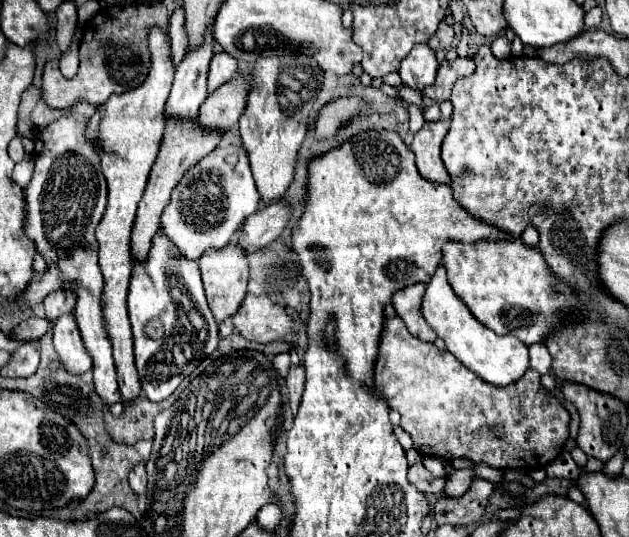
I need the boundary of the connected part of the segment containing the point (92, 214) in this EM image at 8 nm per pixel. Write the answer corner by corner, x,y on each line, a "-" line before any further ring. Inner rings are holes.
76,102
72,106
72,114
68,118
60,118
50,126
38,130
34,140
34,160
36,170
32,182
26,186
26,202
28,202
28,236
34,238
38,252
48,256
50,270
42,276
42,280
32,280
30,286
22,292
22,298
16,300
18,306
32,308
42,302
46,294
58,288
72,288
76,294
76,322
80,334
86,342
88,352
94,358
94,386
104,398
106,404
120,402
116,368
112,358
112,346
108,342
104,330
104,314
102,314
102,274
98,268
98,242
94,236
94,228
104,216
104,206
108,200
108,190
104,182
104,174
100,170
100,160
96,158
96,150
92,144
84,142
84,122
92,116
96,106

